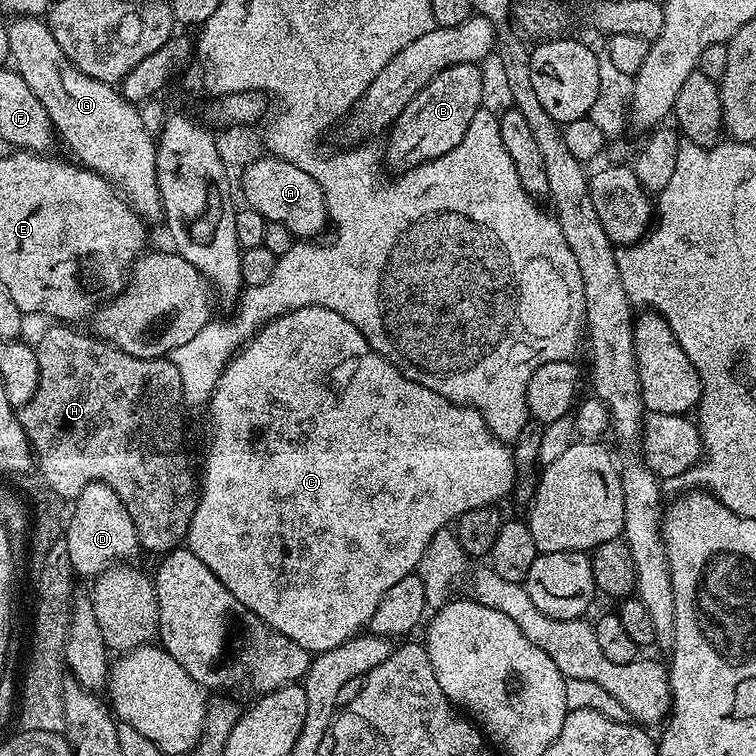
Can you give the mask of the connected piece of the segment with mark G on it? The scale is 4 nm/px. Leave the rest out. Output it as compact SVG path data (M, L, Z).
M17 16L7 21L9 34L9 54L11 67L24 79L26 86L38 94L38 102L46 106L46 114L50 114L50 122L56 127L57 137L73 152L75 159L83 167L99 174L107 180L131 206L140 219L145 222L159 221L163 217L160 191L158 190L158 170L156 169L156 140L148 133L144 120L140 117L141 109L129 103L113 85L102 82L98 78L90 78L90 74L82 74L66 58L62 46L54 38L51 28L43 19L34 16Z

